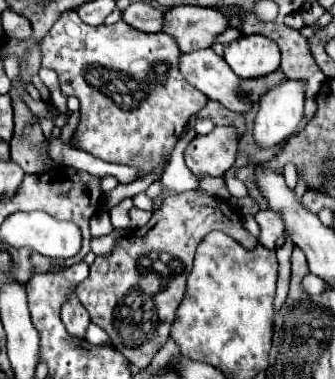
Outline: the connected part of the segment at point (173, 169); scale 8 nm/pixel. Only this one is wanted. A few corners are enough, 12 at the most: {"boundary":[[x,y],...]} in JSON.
{"boundary":[[188,127],[175,145],[161,177],[162,191],[153,199],[160,209],[165,190],[189,191],[199,177],[185,164],[184,151],[196,136]]}

